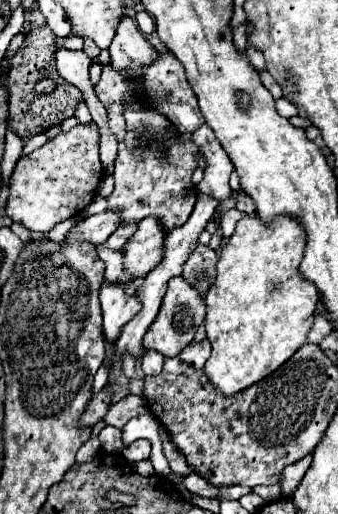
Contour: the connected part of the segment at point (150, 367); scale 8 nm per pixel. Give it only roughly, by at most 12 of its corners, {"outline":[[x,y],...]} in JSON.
{"outline":[[148,350],[141,359],[145,375],[162,372],[164,356]]}

